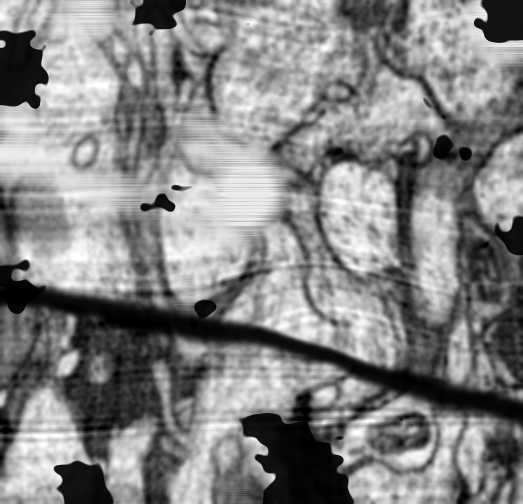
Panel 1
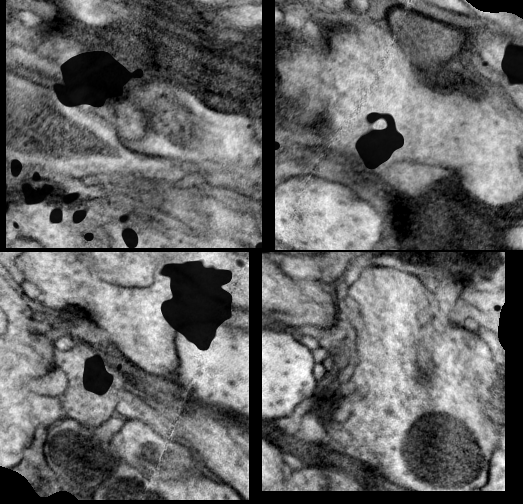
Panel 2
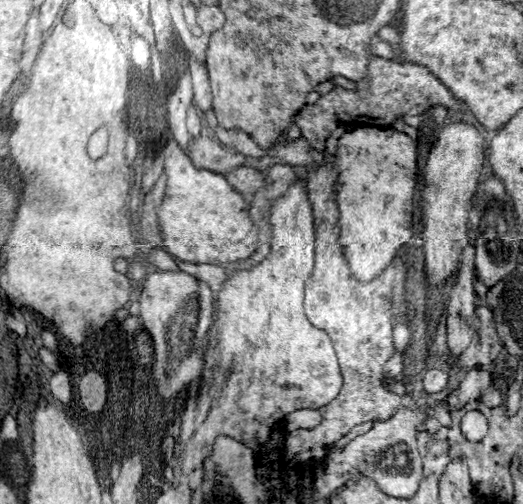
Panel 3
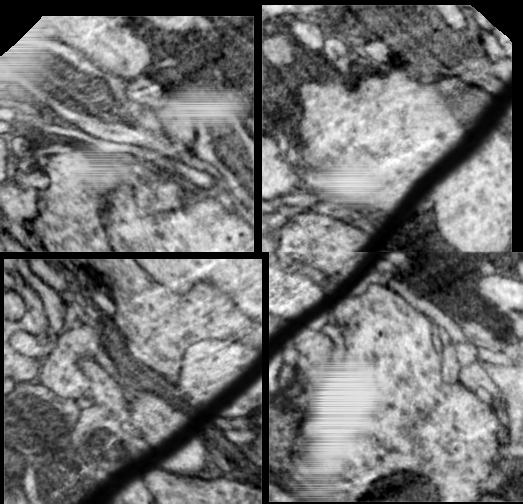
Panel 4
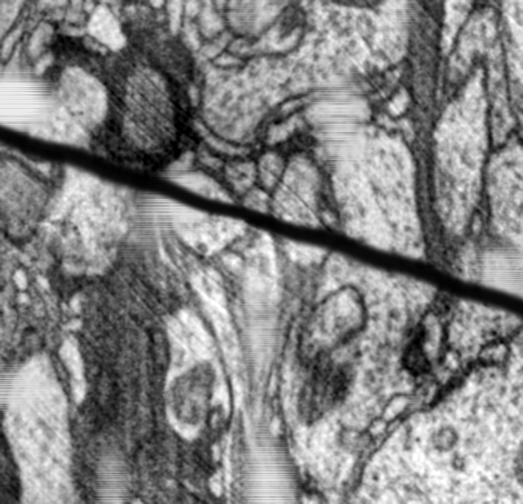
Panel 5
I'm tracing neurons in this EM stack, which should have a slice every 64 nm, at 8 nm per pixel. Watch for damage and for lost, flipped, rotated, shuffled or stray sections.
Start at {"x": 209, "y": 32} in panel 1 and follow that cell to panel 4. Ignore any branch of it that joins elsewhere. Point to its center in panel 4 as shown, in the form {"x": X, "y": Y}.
{"x": 449, "y": 366}

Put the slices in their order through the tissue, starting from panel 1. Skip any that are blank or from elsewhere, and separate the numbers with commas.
1, 3, 4, 2, 5

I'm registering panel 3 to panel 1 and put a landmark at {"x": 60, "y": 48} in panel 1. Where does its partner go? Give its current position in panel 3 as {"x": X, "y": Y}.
{"x": 71, "y": 35}

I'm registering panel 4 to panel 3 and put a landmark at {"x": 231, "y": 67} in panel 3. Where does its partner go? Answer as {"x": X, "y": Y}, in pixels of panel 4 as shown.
{"x": 406, "y": 335}

